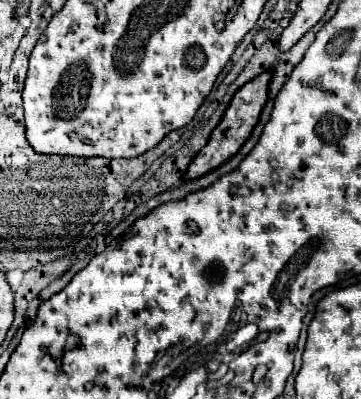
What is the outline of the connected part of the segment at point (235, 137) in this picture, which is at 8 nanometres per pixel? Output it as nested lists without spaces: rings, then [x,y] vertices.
[[[268,70],[268,72],[260,74],[260,76],[256,76],[254,80],[246,82],[246,84],[234,94],[234,98],[232,98],[232,102],[230,102],[230,108],[226,110],[226,114],[224,114],[224,118],[220,120],[220,124],[214,128],[214,134],[210,136],[208,144],[206,144],[206,146],[200,150],[200,154],[192,160],[192,164],[190,164],[190,168],[188,168],[186,176],[184,176],[186,180],[198,178],[198,176],[202,176],[202,174],[218,168],[222,162],[226,162],[230,156],[234,156],[234,154],[240,150],[240,146],[248,140],[252,128],[256,126],[258,116],[260,116],[260,112],[262,112],[262,108],[264,108],[264,104],[266,104],[266,100],[268,100],[268,84],[270,84],[270,80],[272,80],[272,72]]]

